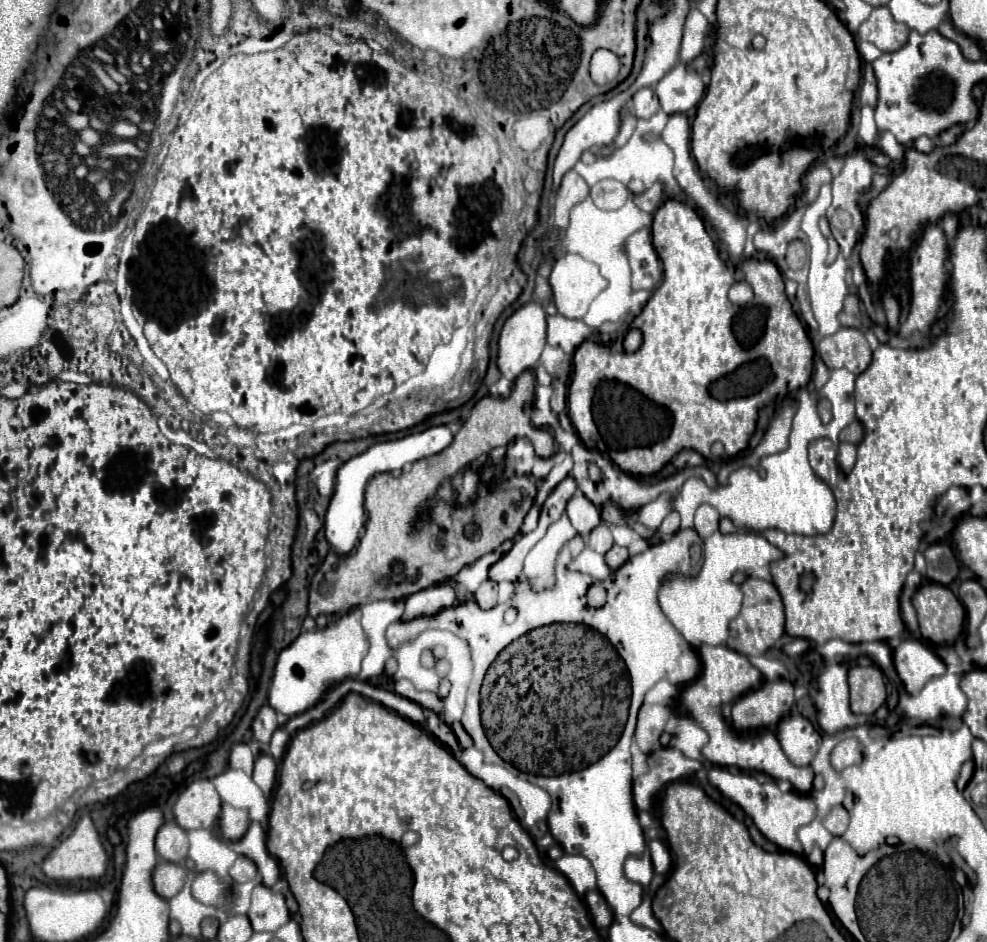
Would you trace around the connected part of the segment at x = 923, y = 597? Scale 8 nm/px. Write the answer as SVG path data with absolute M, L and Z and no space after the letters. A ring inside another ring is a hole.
M926 583L914 595L920 633L936 645L954 645L964 629L964 605L940 583Z

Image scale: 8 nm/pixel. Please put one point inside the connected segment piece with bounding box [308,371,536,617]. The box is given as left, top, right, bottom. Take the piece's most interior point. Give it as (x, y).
(400, 553)

